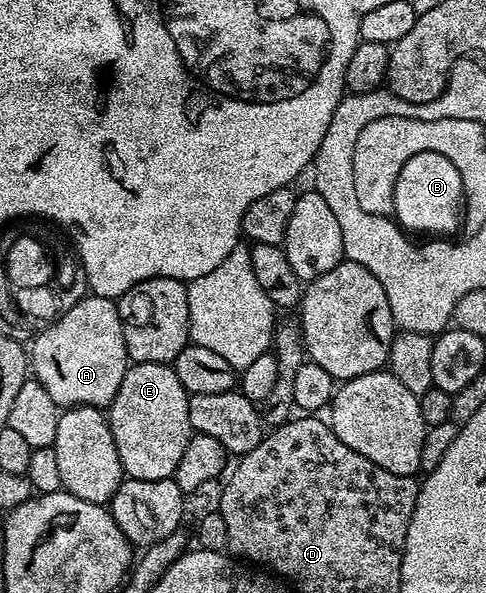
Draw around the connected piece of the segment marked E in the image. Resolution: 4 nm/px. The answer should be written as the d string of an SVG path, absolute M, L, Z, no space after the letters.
M135 364L122 380L122 387L108 409L110 430L120 455L122 472L135 481L151 481L173 477L184 449L188 447L192 430L190 428L190 398L180 383L176 371L170 365Z

